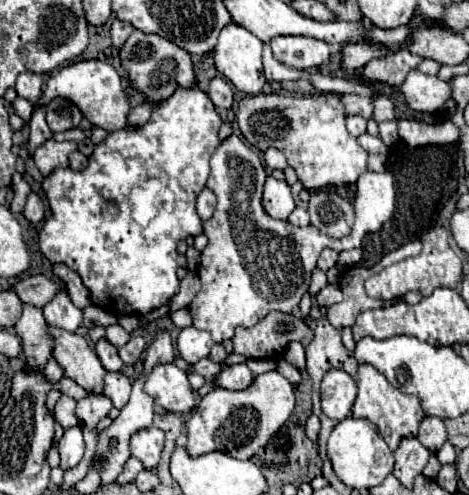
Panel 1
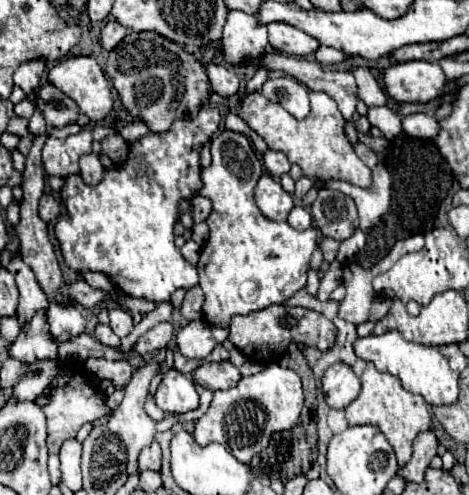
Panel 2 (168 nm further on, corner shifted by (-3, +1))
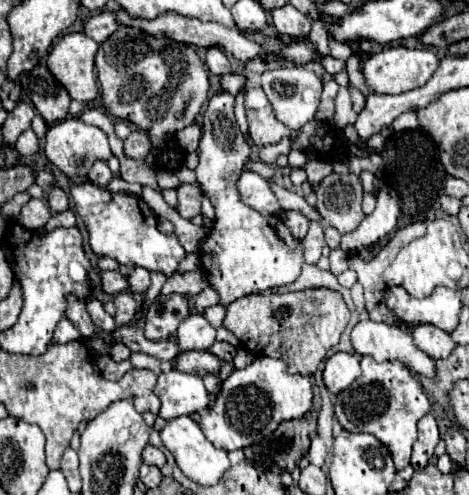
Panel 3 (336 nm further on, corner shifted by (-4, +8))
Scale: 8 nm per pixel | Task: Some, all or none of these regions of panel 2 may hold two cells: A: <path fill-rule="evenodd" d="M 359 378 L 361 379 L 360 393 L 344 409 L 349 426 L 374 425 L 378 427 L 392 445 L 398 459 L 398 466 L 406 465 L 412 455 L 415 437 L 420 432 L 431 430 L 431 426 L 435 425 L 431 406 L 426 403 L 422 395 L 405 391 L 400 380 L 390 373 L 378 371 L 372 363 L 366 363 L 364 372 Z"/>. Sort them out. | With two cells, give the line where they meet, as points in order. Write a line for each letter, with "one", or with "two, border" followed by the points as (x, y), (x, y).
A: one

